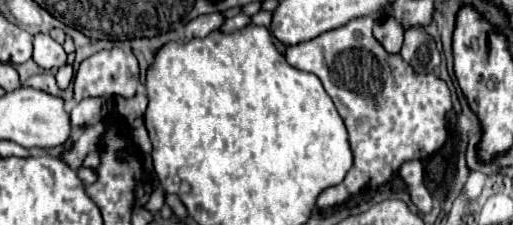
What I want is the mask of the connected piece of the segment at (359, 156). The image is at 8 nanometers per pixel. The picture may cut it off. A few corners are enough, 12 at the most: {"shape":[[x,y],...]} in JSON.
{"shape":[[350,20],[288,46],[348,130],[354,164],[318,208],[444,146],[446,82],[394,72]]}

